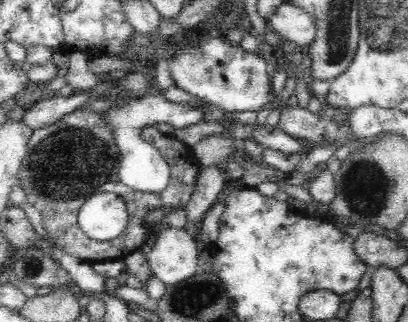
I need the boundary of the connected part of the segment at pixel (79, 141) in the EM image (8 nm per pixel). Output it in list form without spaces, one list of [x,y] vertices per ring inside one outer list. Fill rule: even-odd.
[[[75,109],[57,122],[32,132],[27,142],[27,154],[18,172],[18,181],[29,204],[41,214],[43,228],[67,254],[88,262],[123,260],[140,249],[147,236],[153,233],[152,229],[145,229],[143,216],[147,212],[160,208],[176,210],[189,202],[199,174],[194,149],[151,125],[145,127],[141,135],[151,152],[161,156],[169,165],[169,182],[161,192],[141,193],[119,180],[119,147],[115,145],[114,132],[103,123],[102,113]],[[103,191],[122,197],[127,209],[127,224],[123,232],[107,242],[93,241],[78,225],[78,212],[83,203],[88,197]]]

